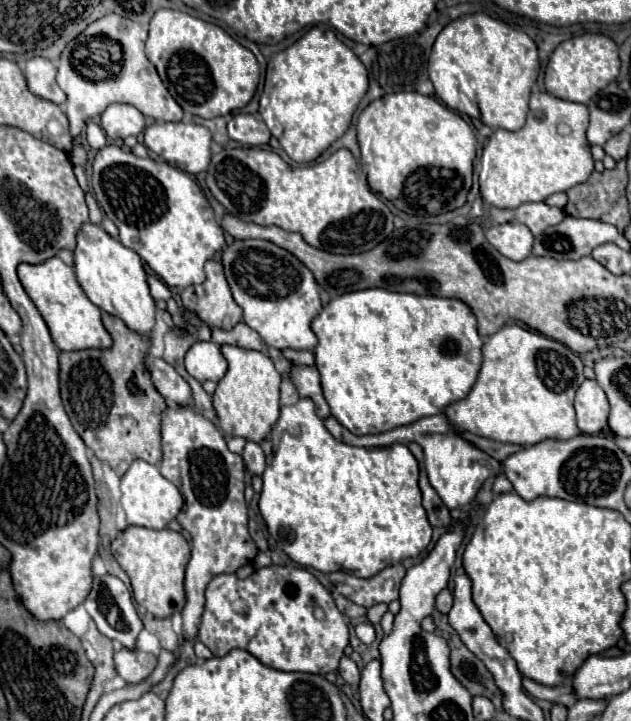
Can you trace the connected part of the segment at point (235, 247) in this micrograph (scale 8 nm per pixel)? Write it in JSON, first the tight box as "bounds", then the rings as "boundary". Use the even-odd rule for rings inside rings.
{"bounds":[222,239,320,351],"boundary":[[[244,239],[230,243],[222,253],[222,265],[230,283],[234,301],[244,311],[244,323],[252,327],[268,347],[312,351],[318,343],[310,329],[312,319],[320,313],[318,285],[310,269],[292,253],[264,239]]]}

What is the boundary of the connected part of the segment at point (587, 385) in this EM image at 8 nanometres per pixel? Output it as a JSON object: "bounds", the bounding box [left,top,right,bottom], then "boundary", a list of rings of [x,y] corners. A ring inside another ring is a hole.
{"bounds":[574,379,608,433],"boundary":[[[586,379],[578,387],[574,409],[576,423],[582,433],[600,433],[608,423],[608,399],[604,397],[604,391],[600,389],[600,385],[596,385],[594,379]]]}

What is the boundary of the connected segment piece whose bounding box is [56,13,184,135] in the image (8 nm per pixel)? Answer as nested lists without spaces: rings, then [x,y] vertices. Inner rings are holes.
[[[110,13],[88,25],[84,33],[80,33],[66,45],[60,55],[56,81],[68,97],[64,109],[74,135],[78,129],[84,129],[86,119],[96,117],[112,103],[134,105],[140,113],[156,121],[180,121],[184,117],[184,111],[180,109],[180,105],[176,105],[176,101],[160,81],[156,67],[144,53],[146,37],[148,31],[140,23]],[[98,35],[112,39],[112,45],[96,45]]]

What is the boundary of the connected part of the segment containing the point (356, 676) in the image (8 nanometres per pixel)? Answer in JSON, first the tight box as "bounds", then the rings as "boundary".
{"bounds":[338,655,360,687],"boundary":[[[344,655],[344,657],[340,659],[338,671],[340,671],[340,675],[342,675],[342,679],[344,679],[346,683],[350,683],[352,687],[358,687],[358,681],[360,681],[360,669],[356,667],[356,663],[354,663],[350,657]]]}

